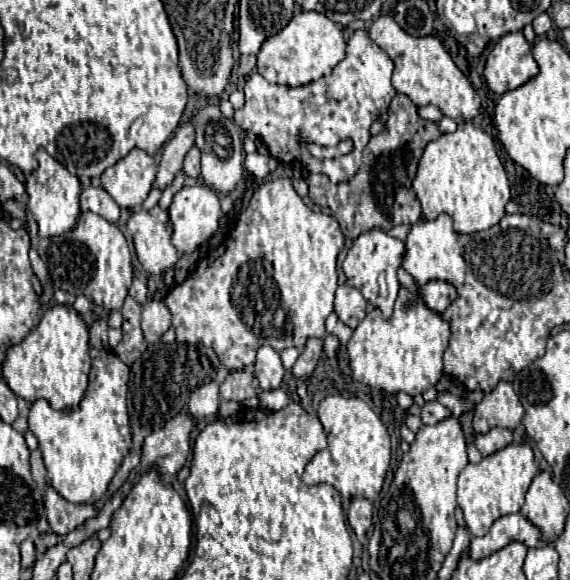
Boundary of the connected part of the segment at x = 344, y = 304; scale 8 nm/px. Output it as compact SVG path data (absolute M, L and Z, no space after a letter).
M339 285L337 291L335 291L335 313L337 317L349 325L351 329L355 329L361 319L365 319L365 307L367 307L367 301L363 299L363 295L349 287L349 285Z

